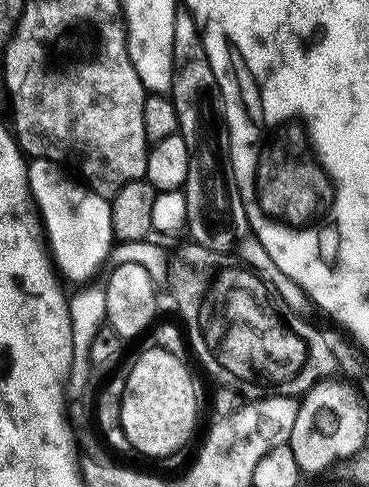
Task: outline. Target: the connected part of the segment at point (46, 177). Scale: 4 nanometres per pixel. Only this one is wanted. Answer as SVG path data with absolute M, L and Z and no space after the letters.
M34 159L29 162L28 168L30 191L44 222L54 263L67 282L89 282L100 263L107 260L116 241L110 218L110 201L92 192L85 184L73 185L66 181L65 175L58 170L61 168L57 161Z

